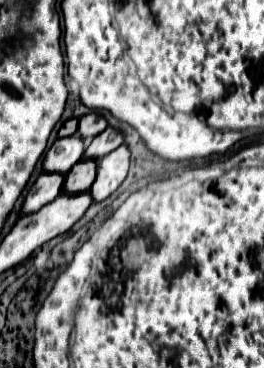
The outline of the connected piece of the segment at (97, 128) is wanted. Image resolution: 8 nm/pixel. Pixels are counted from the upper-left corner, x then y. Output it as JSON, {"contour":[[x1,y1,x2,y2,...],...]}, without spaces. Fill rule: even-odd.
{"contour":[[92,112,92,114,86,114,86,116,80,118,78,134,80,134,82,138,94,138,94,136,98,136,106,126,108,126,106,118]]}

